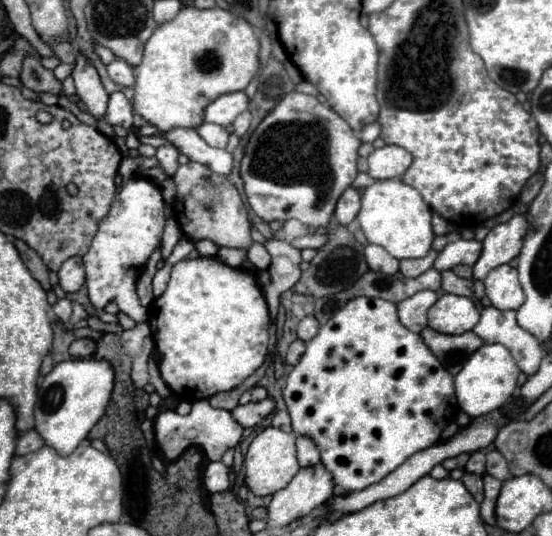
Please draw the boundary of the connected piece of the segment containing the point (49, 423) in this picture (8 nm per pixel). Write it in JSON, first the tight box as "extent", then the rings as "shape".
{"extent":[35,358,115,454],"shape":[[[73,358],[59,362],[39,388],[39,400],[35,404],[35,430],[41,434],[47,446],[59,454],[71,454],[91,432],[91,428],[105,414],[115,388],[115,368],[109,360]]]}

